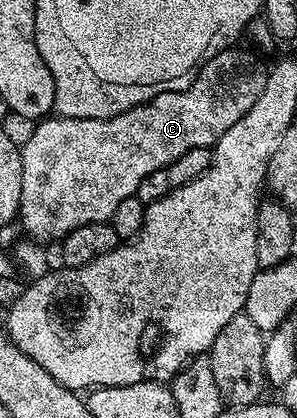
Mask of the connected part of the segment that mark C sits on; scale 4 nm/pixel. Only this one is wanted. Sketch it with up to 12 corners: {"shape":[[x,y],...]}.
{"shape":[[234,46],[117,117],[20,145],[34,241],[112,221],[143,178],[212,149],[267,75]]}

